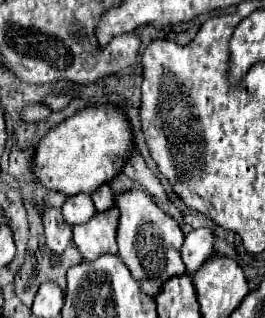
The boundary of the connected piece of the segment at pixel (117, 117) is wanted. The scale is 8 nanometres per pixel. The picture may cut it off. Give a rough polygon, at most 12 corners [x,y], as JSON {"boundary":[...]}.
{"boundary":[[86,107],[36,145],[34,177],[64,195],[122,171],[126,115]]}

